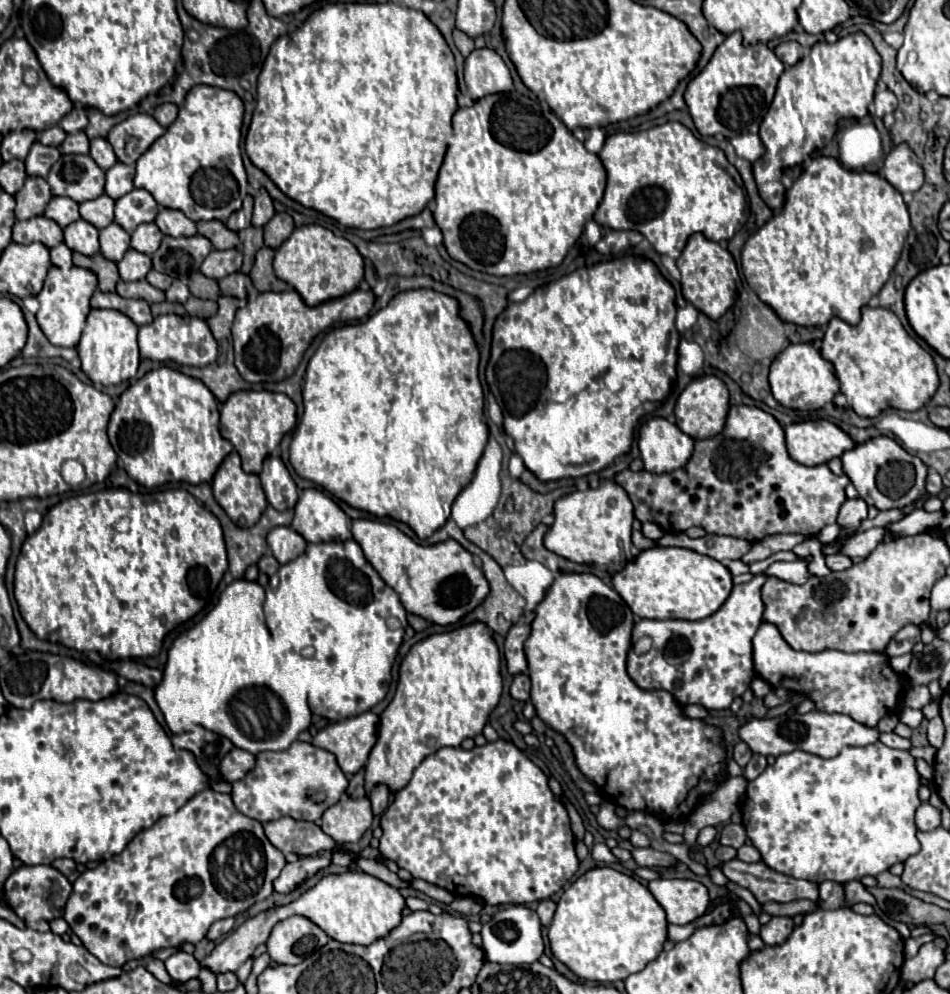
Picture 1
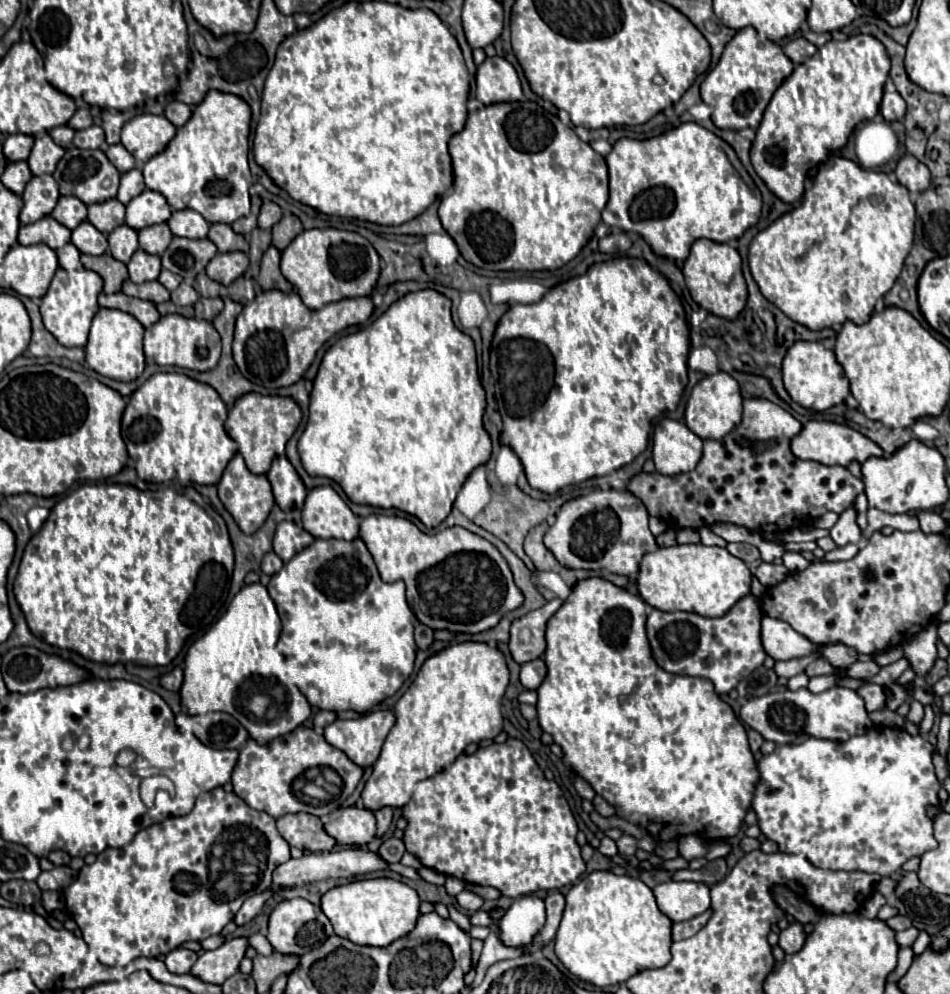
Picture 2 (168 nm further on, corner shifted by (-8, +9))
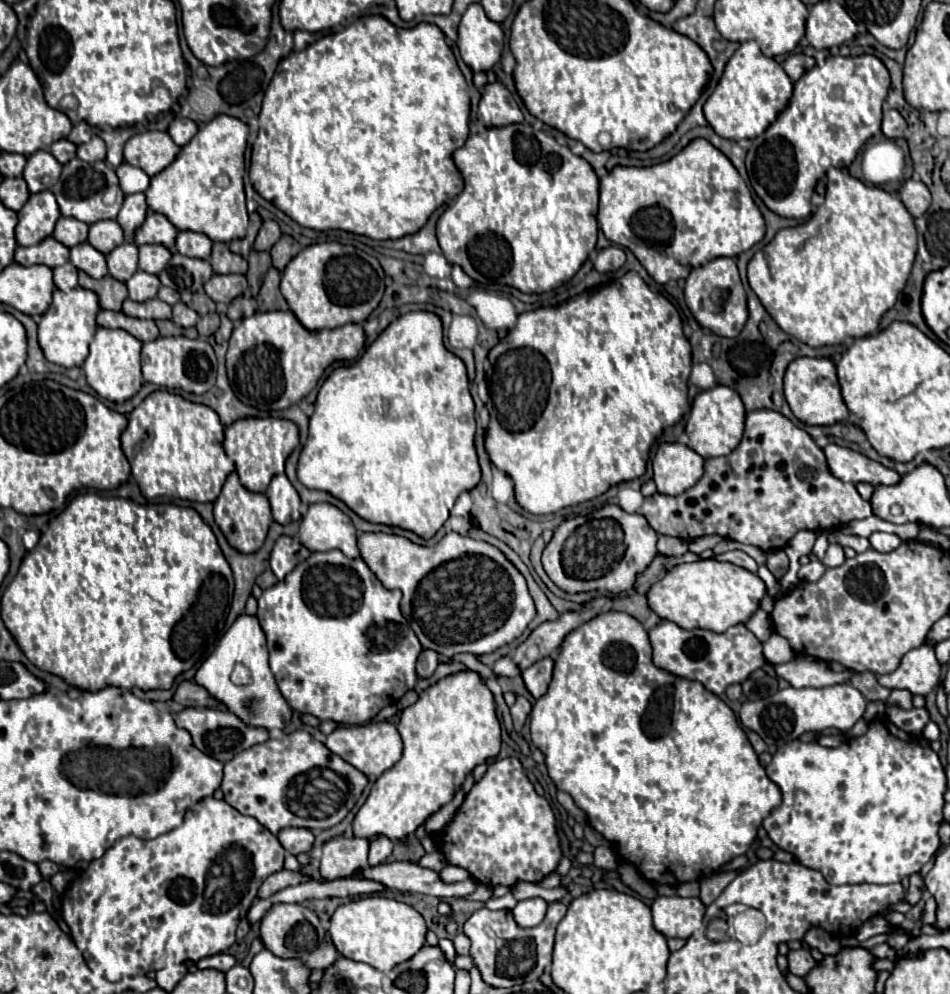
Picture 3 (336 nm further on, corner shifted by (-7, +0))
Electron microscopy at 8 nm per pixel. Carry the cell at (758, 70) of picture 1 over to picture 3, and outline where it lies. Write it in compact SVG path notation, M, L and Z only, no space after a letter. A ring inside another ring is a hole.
M748 40L728 60L714 94L704 104L704 116L722 138L756 138L778 118L778 114L790 102L790 96L792 80L788 74L774 58L764 56L754 40Z

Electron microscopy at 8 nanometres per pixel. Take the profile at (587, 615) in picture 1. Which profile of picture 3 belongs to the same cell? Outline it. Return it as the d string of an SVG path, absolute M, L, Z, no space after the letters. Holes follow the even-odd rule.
M606 612L598 618L592 618L590 622L584 622L582 626L578 626L566 636L562 650L556 658L554 678L550 682L550 688L542 698L536 700L532 708L530 738L532 738L532 744L538 750L542 750L548 776L556 784L556 788L562 792L568 792L574 798L576 806L586 812L590 828L594 828L598 834L604 836L604 840L612 844L612 850L618 856L618 860L632 864L636 872L654 886L668 884L678 888L684 882L694 882L694 880L702 880L706 876L718 874L724 864L748 852L748 848L756 840L762 820L782 802L780 788L766 776L766 770L758 760L758 754L754 752L744 728L740 726L730 706L726 706L716 694L706 690L700 682L674 676L654 666L648 632L642 628L642 624L636 618L624 612Z

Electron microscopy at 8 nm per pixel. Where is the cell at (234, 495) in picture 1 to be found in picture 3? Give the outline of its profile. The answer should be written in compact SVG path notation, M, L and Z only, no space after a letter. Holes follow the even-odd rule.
M232 472L224 482L224 488L222 488L218 500L214 502L214 522L218 524L224 538L228 540L228 544L234 550L240 550L242 554L252 554L252 552L260 550L260 546L264 544L264 538L266 538L268 528L272 523L270 502L264 494L256 494L256 492L246 490L240 484L238 474Z

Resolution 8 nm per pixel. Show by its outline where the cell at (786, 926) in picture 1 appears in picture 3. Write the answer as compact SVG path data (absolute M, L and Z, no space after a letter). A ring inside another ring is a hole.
M808 948L792 950L792 952L788 954L788 966L790 966L790 972L792 972L794 976L804 978L804 976L816 966L816 960L814 960L812 954L808 952Z

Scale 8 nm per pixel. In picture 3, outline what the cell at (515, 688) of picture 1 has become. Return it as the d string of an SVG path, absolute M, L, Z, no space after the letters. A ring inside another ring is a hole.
M548 656L548 658L542 658L540 662L532 664L528 670L524 670L522 678L534 698L540 698L548 690L548 684L552 680L552 668L554 668L554 658Z

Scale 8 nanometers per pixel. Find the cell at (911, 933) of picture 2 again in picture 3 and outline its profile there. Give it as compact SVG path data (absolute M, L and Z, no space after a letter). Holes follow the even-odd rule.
M880 944L880 946L874 946L870 950L872 950L872 956L874 958L890 958L890 960L896 960L896 956L900 954L900 952L894 952L888 944Z

